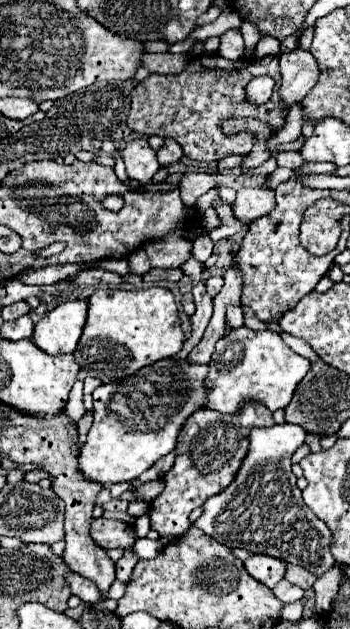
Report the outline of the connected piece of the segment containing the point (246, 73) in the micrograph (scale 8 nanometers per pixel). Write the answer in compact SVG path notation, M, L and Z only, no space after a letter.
M200 54L190 58L186 70L176 76L164 76L164 74L152 74L144 82L140 82L132 92L132 110L128 116L128 126L136 134L144 136L162 136L176 140L184 154L192 160L206 160L206 162L218 162L226 156L238 154L244 156L250 152L254 144L254 136L248 132L236 134L236 136L224 136L220 132L220 120L230 116L242 116L242 118L260 118L266 120L272 130L280 128L284 122L282 116L282 102L278 94L278 84L274 86L272 98L262 106L252 106L246 102L246 84L256 78L268 74L276 82L280 78L278 74L278 60L276 58L242 58L238 62L230 62L220 58L218 54Z

